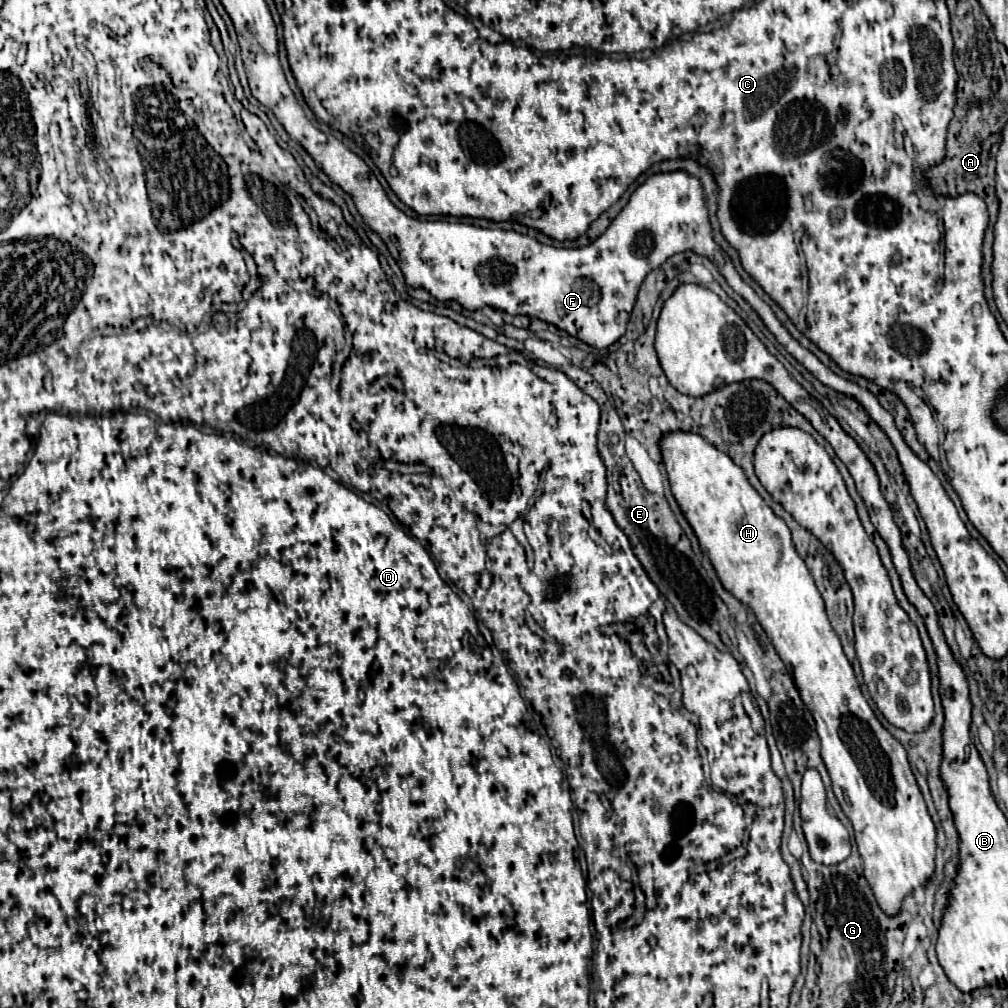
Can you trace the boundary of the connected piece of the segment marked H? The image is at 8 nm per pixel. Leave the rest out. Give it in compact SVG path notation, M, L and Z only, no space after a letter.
M668 434L668 438L662 438L660 444L664 448L662 454L672 494L684 518L696 532L702 552L708 554L722 586L754 610L778 656L794 674L800 698L816 720L816 732L822 742L822 760L828 768L834 794L854 826L858 852L864 862L864 878L868 880L880 908L886 914L896 914L904 896L916 886L924 886L932 876L936 852L936 828L910 770L904 746L880 724L860 692L852 664L844 654L838 634L830 626L824 600L810 570L794 548L786 522L772 512L772 508L760 498L760 494L746 480L744 472L730 458L698 434Z

